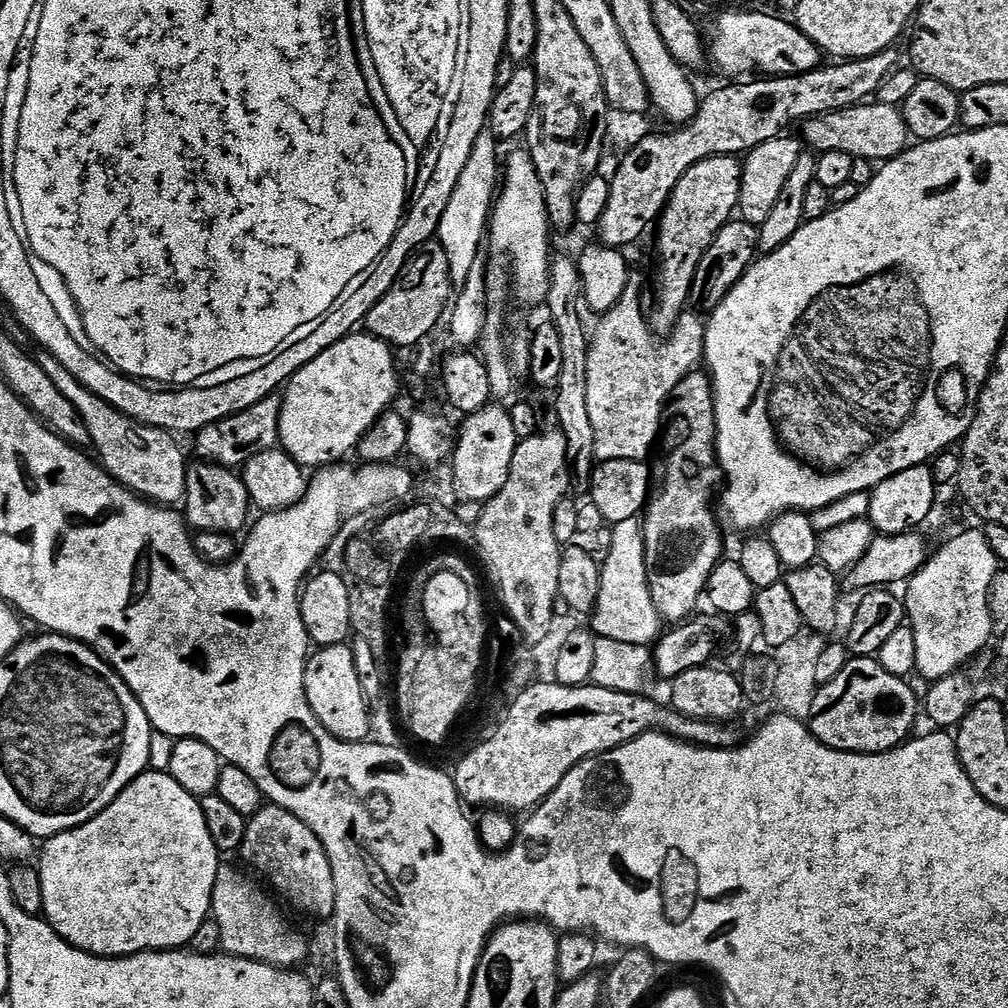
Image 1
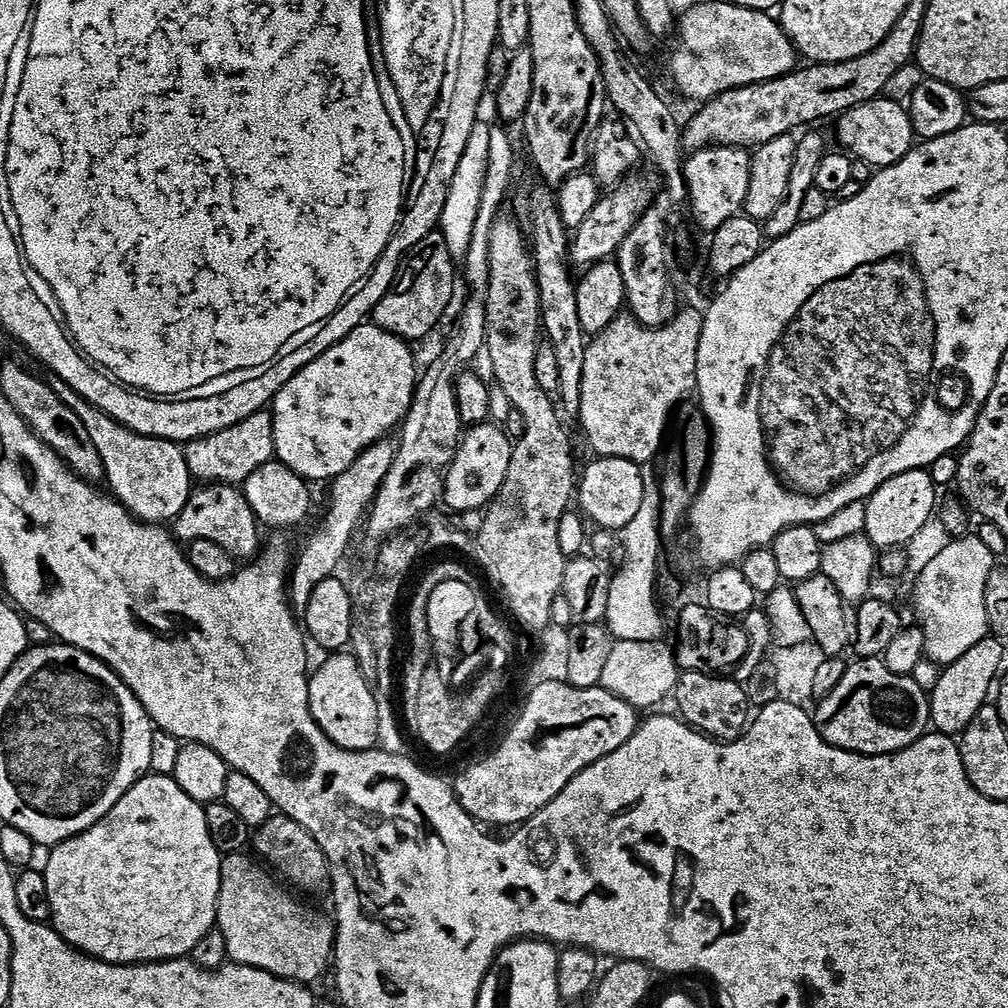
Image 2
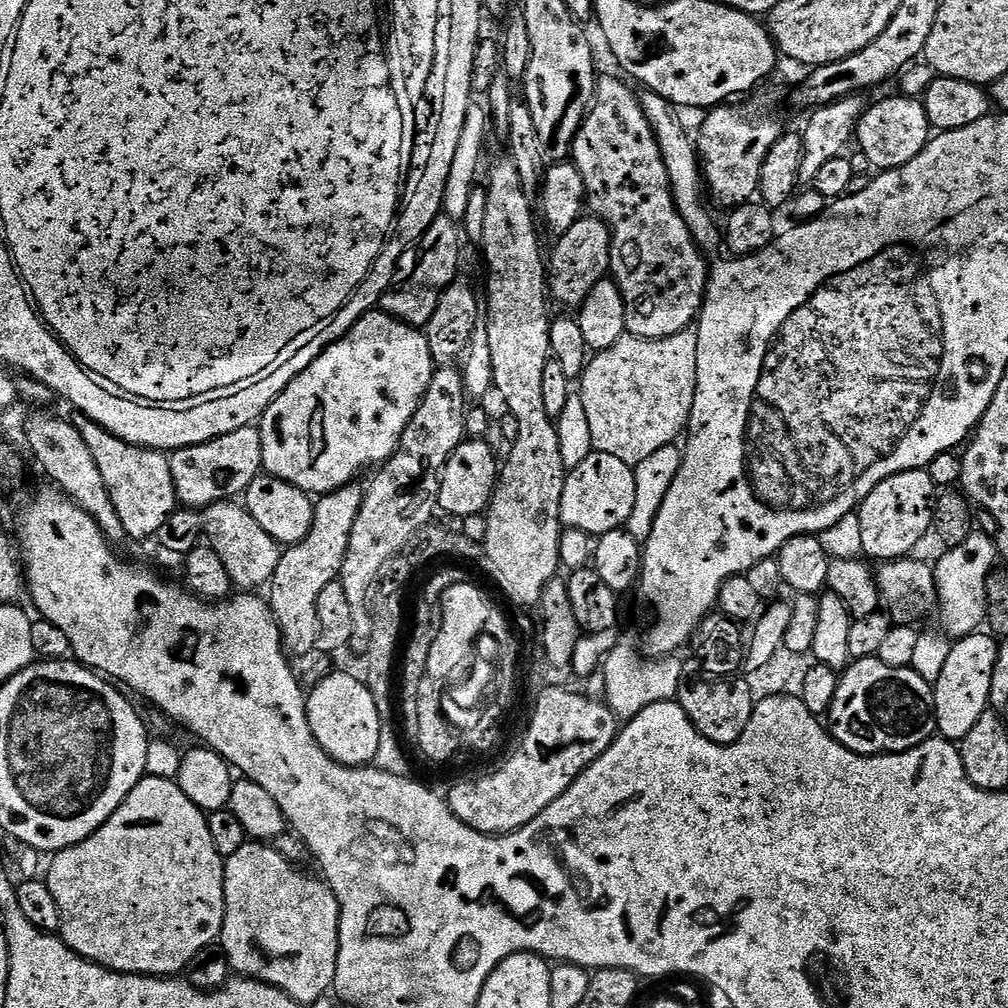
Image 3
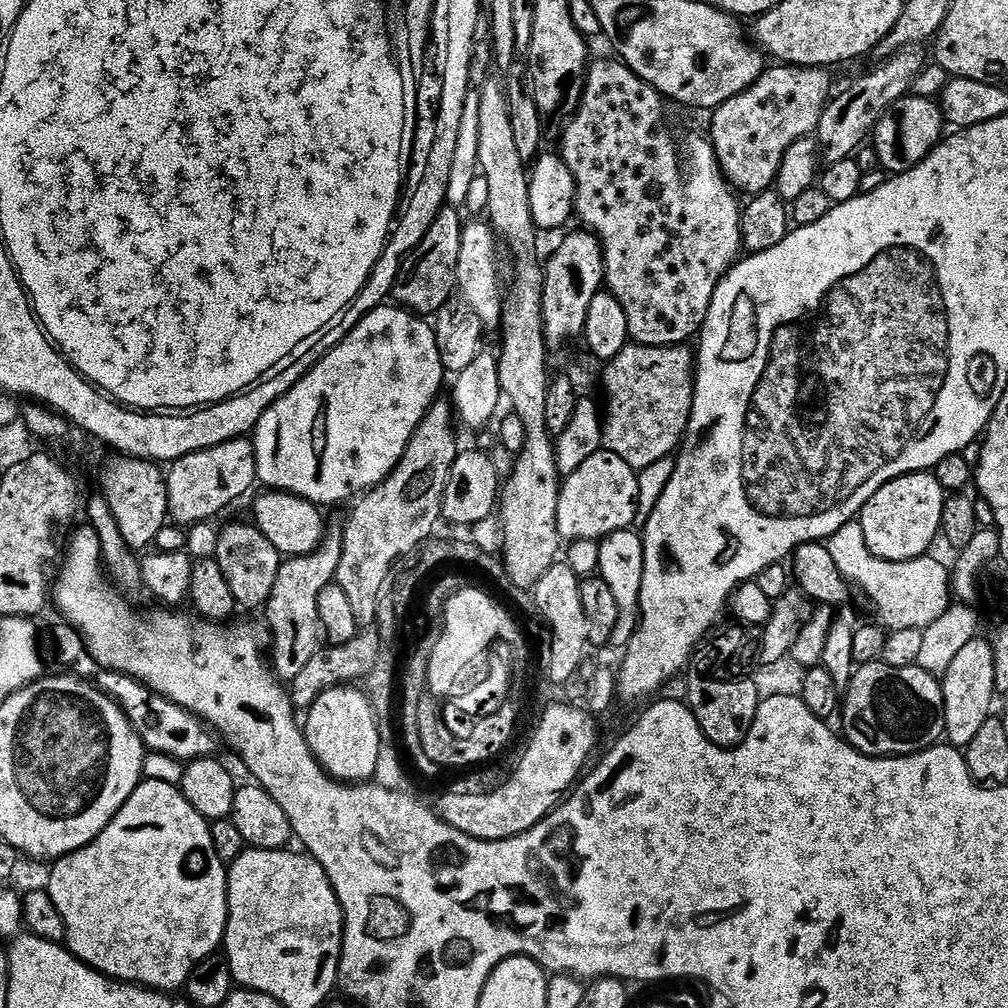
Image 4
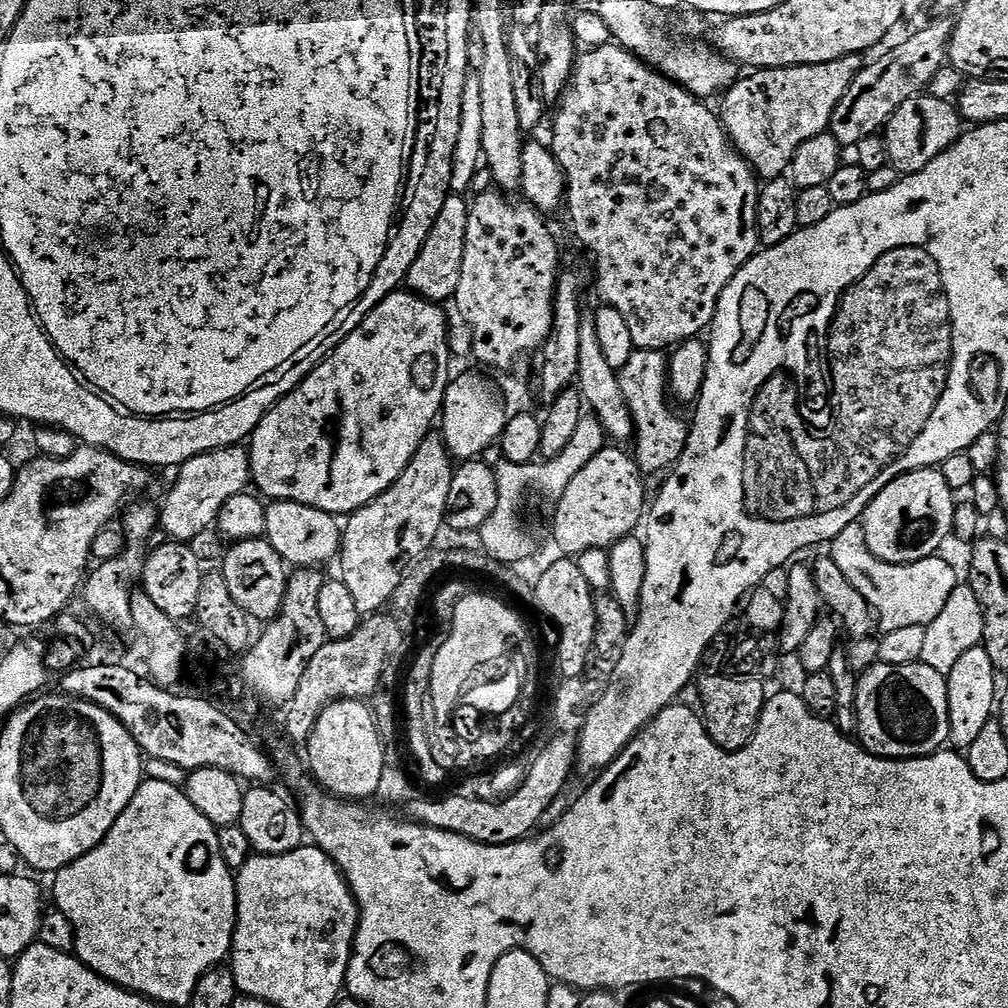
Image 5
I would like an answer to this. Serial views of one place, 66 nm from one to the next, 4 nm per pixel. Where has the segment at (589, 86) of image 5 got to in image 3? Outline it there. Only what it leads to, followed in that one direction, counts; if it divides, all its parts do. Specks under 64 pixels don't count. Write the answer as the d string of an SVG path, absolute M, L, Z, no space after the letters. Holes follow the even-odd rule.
M601 75L599 79L597 79L596 99L592 109L588 112L588 117L584 119L582 126L578 130L578 134L574 138L570 160L582 174L587 207L591 209L595 215L599 216L601 220L605 220L608 227L612 230L612 267L610 269L610 276L611 279L615 280L618 290L622 294L622 302L624 303L624 327L626 332L642 339L660 340L670 338L671 335L678 334L679 331L686 331L693 327L694 321L700 315L702 297L704 293L708 291L710 264L704 261L707 260L705 253L700 251L700 247L692 237L682 214L679 209L676 208L676 203L672 197L670 178L666 170L666 162L662 158L662 150L658 146L654 130L646 118L643 106L640 104L640 96L637 95L637 93L632 93L633 85L631 83L625 82L619 75L616 76Z

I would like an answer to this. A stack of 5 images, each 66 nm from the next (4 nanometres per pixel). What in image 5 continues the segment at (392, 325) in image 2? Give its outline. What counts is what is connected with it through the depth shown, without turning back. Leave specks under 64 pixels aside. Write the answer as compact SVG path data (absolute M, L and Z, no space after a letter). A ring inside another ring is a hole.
M450 194L440 210L430 230L420 253L414 258L414 262L408 267L406 288L409 292L415 292L423 300L429 302L451 301L456 294L458 286L458 274L462 266L462 250L466 236L466 222L468 221L469 201L460 194Z

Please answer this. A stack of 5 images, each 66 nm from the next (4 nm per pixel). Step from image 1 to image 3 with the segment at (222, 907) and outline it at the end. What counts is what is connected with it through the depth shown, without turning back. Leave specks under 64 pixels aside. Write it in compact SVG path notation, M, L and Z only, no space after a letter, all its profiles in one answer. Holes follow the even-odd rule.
M249 842L224 860L224 921L219 947L224 949L229 969L241 977L282 990L302 1006L323 998L336 983L340 953L340 907L323 879L315 880L284 859L275 846Z

